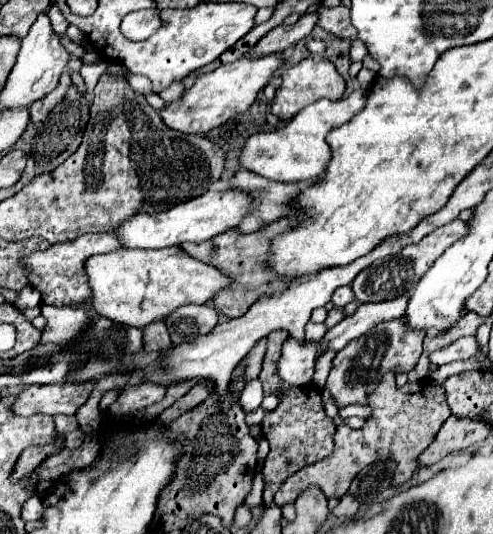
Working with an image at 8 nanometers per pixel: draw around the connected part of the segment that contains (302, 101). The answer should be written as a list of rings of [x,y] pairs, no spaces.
[[[304,59],[300,61],[298,65],[290,67],[288,71],[282,73],[282,85],[278,87],[276,91],[276,97],[272,101],[272,113],[280,119],[280,121],[290,121],[300,109],[304,109],[306,105],[326,97],[330,101],[338,101],[342,99],[344,95],[344,89],[346,89],[346,83],[344,79],[336,73],[336,67],[328,61],[328,59]]]

